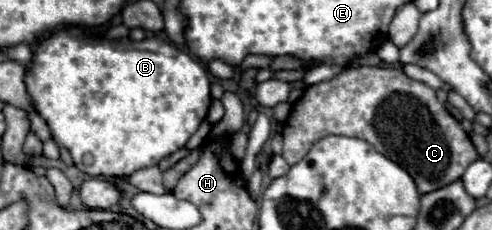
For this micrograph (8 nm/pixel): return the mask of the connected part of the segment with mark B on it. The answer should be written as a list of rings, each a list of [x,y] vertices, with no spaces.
[[[80,27],[52,33],[38,43],[32,69],[26,71],[26,87],[40,117],[48,123],[52,139],[70,151],[80,171],[92,177],[130,177],[142,167],[156,165],[188,143],[212,103],[208,71],[186,51],[160,37],[138,43],[132,39],[106,41]]]

